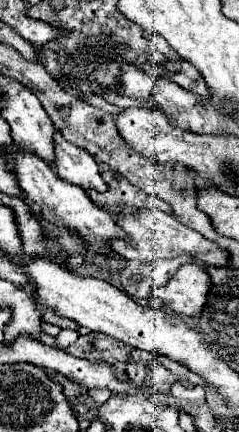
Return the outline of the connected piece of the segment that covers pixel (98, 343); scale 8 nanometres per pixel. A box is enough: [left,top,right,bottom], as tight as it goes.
[67,332,127,374]

